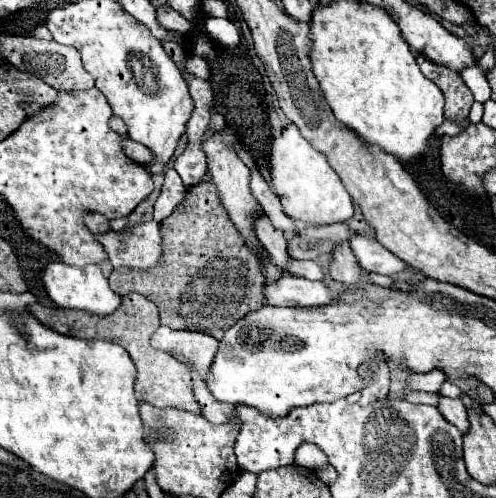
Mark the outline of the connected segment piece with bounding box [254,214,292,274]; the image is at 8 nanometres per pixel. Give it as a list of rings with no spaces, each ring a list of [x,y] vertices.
[[[262,214],[260,220],[256,222],[254,226],[256,230],[256,236],[258,240],[262,242],[262,246],[268,250],[272,262],[284,270],[284,274],[290,274],[288,272],[288,264],[292,262],[292,256],[290,256],[290,250],[288,250],[288,240],[284,234],[280,234],[280,230],[276,230],[268,218]]]

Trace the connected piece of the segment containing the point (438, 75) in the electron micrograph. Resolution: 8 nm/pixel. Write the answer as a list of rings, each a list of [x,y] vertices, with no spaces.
[[[418,56],[416,62],[418,62],[422,74],[442,90],[442,94],[446,98],[444,116],[448,120],[468,118],[468,112],[470,112],[470,106],[474,100],[472,100],[472,92],[468,90],[468,86],[460,78],[460,74],[442,64],[436,64],[424,56]]]

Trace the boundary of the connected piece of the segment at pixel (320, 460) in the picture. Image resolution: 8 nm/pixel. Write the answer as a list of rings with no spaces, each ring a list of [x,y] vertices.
[[[304,442],[304,446],[300,446],[296,450],[296,464],[304,466],[308,470],[322,470],[322,468],[328,466],[328,458],[318,446]]]

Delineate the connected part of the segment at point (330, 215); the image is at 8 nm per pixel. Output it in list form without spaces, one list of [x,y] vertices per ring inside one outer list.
[[[294,124],[286,126],[284,132],[272,142],[270,176],[274,190],[282,200],[284,212],[294,220],[310,224],[334,224],[346,222],[354,214],[352,198],[346,192],[342,180],[332,170],[324,154],[314,150],[312,144],[300,134],[300,130]]]

